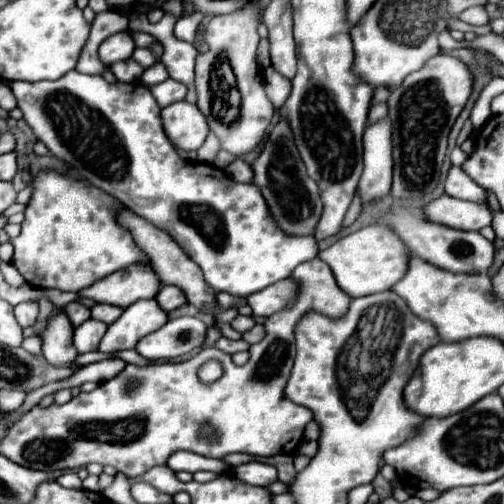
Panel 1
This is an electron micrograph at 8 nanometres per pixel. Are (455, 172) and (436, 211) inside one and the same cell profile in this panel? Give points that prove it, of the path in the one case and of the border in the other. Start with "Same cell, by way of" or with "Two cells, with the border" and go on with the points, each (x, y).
Two cells, with the border (443, 192), (445, 194), (450, 195), (450, 197), (455, 197), (456, 199), (463, 199), (464, 201), (473, 201), (476, 203), (488, 204)

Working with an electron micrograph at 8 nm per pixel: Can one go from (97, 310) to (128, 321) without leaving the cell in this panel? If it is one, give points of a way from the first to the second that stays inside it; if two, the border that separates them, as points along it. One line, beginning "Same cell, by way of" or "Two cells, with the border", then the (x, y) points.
Two cells, with the border (108, 326), (112, 325), (125, 310)

